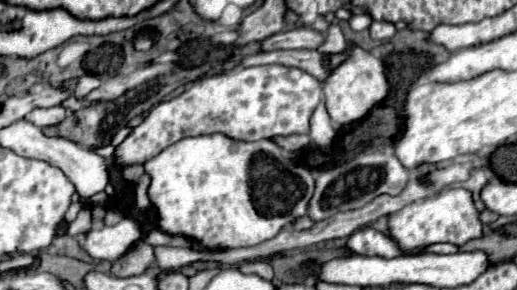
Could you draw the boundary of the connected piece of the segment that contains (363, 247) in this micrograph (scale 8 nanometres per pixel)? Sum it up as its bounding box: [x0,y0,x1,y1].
[348,228,408,258]

